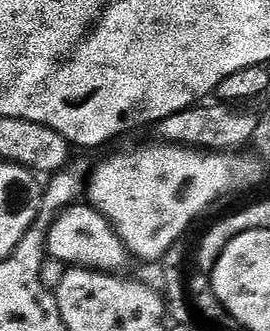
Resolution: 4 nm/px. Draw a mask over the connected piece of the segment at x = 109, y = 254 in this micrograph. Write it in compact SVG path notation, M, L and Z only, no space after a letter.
M76 202L63 209L47 229L47 256L60 260L63 266L94 268L97 272L122 273L129 261L123 239L97 209L87 202Z

